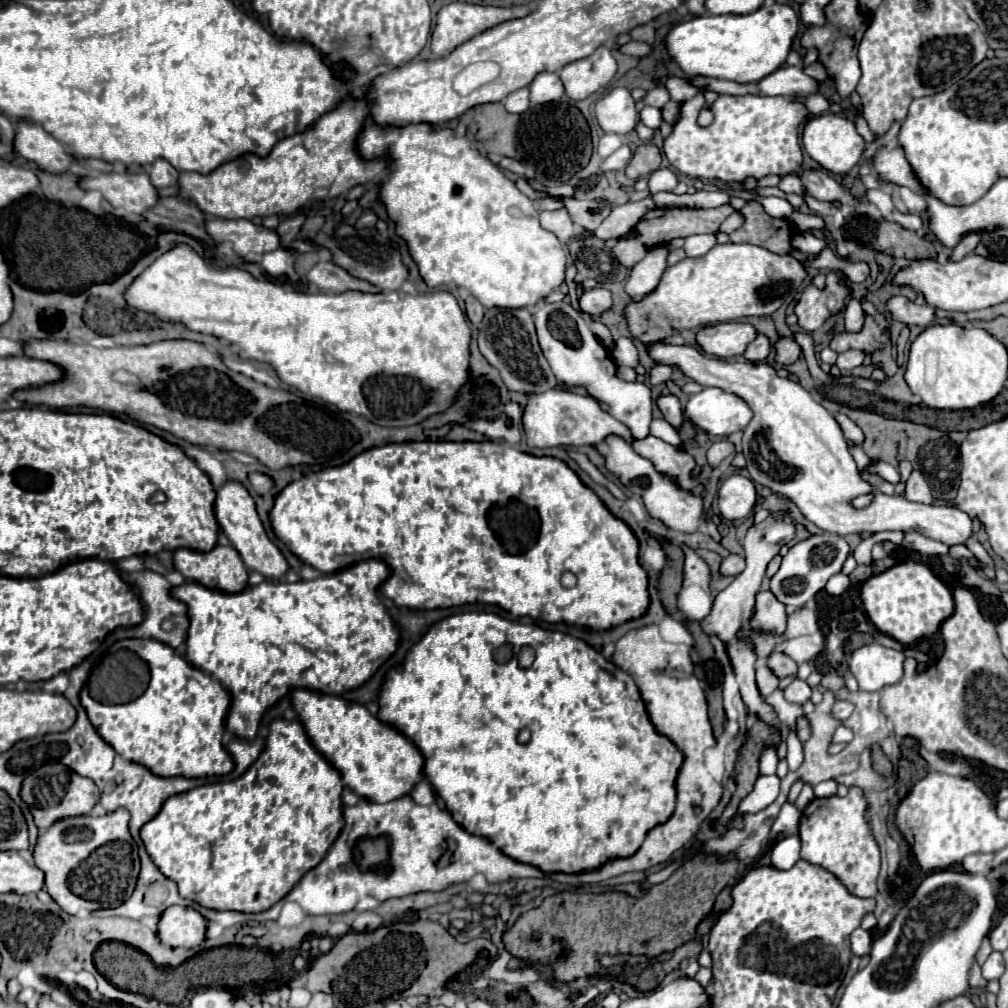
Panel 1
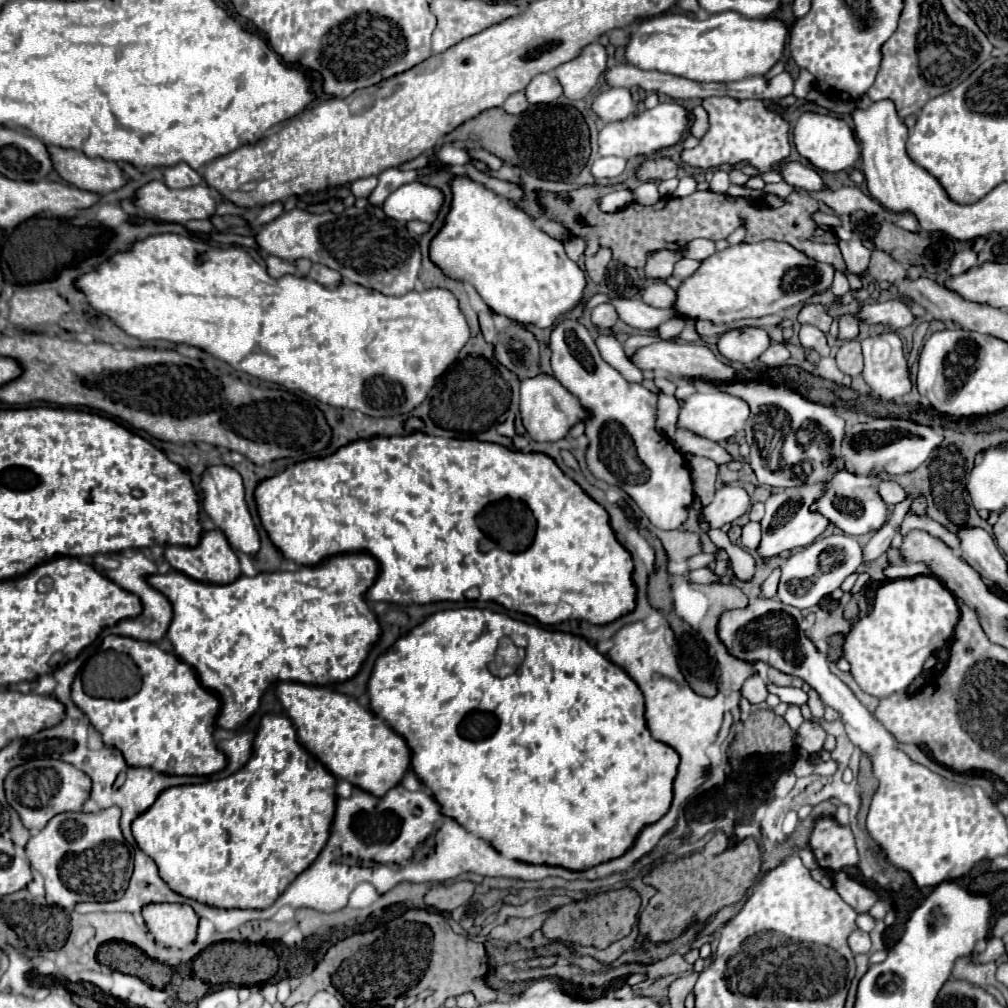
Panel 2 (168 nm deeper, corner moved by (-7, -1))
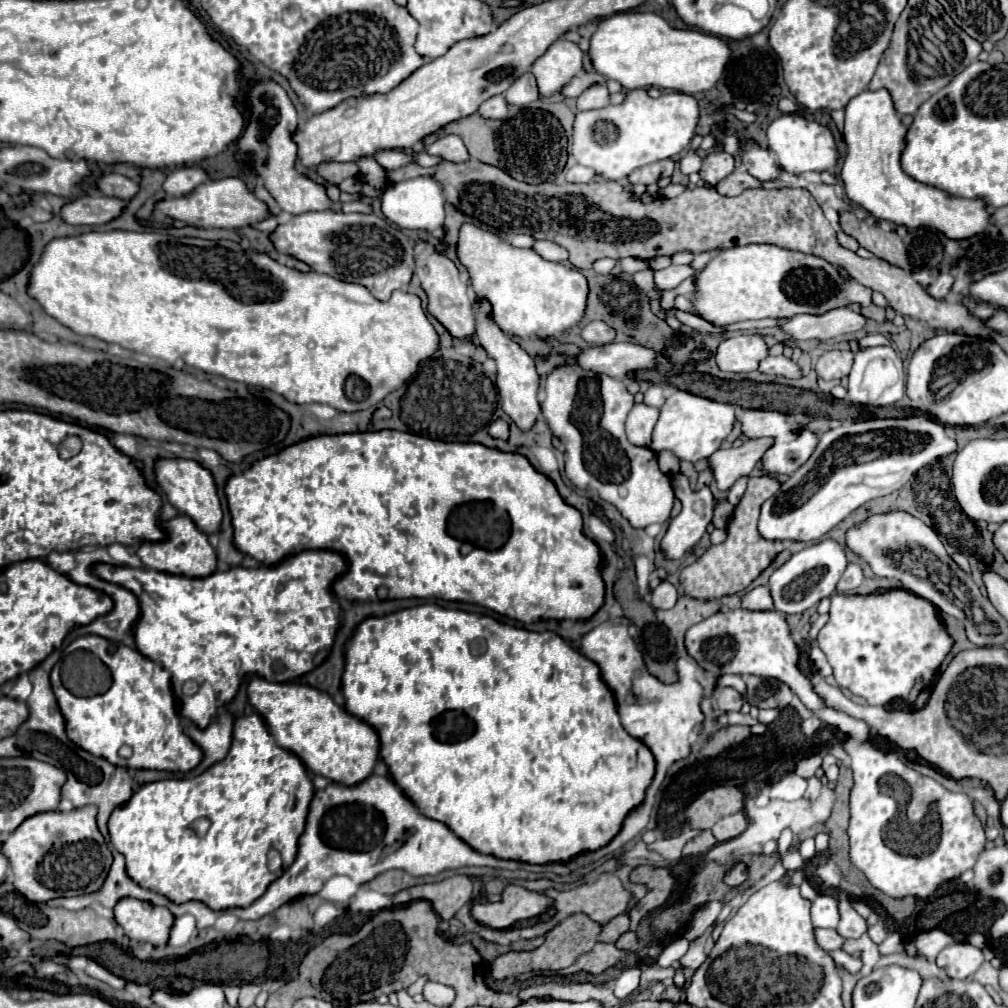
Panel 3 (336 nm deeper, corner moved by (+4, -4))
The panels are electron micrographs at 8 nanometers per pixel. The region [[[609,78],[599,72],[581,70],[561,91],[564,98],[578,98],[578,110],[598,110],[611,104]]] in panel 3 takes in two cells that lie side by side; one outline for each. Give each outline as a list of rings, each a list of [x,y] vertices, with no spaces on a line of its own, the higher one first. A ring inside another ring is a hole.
[[[582,69],[580,73],[576,74],[575,78],[572,78],[572,81],[569,82],[567,86],[564,86],[561,95],[569,99],[578,98],[578,96],[584,93],[584,90],[587,90],[590,86],[600,84],[610,84],[609,78],[606,78],[606,76],[599,72],[585,72],[585,70]]]
[[[605,84],[590,86],[578,96],[578,110],[598,110],[611,104],[612,90]]]

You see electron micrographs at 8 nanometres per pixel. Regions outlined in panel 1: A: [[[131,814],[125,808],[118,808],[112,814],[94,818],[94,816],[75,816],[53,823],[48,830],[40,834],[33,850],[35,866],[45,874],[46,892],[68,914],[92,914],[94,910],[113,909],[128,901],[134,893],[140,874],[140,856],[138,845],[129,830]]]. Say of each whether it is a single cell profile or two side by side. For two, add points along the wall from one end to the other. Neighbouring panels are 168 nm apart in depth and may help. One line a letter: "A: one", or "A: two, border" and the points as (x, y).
A: one

